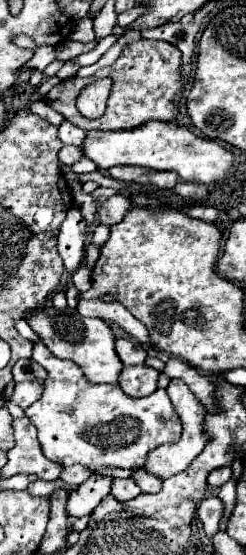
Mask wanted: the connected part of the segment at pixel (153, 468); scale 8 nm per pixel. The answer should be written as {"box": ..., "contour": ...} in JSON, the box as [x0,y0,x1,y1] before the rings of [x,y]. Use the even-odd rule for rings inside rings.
{"box":[144,405,210,479],"contour":[[[198,405],[198,419],[182,423],[184,429],[180,441],[154,449],[148,455],[144,467],[150,473],[158,473],[160,479],[168,479],[186,470],[200,453],[200,449],[204,449],[204,445],[210,441],[208,433],[204,431],[204,417],[206,409]]]}

